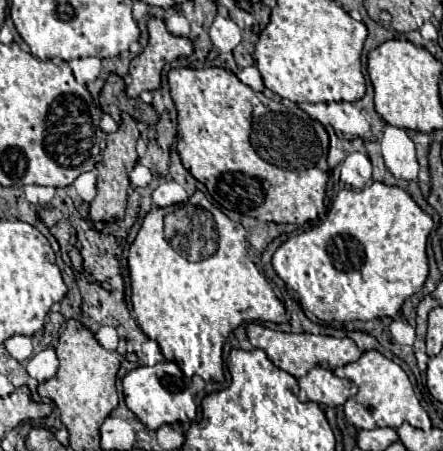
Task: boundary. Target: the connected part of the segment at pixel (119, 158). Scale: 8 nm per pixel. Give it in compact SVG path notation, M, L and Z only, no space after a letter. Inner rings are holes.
M123 114L121 116L123 122L119 126L117 132L107 134L107 148L99 160L97 168L97 196L89 206L89 216L95 222L113 222L113 220L121 220L125 214L125 206L127 206L127 190L129 190L129 172L133 170L133 166L137 164L137 140L139 140L139 130L137 130L137 122L129 116Z

